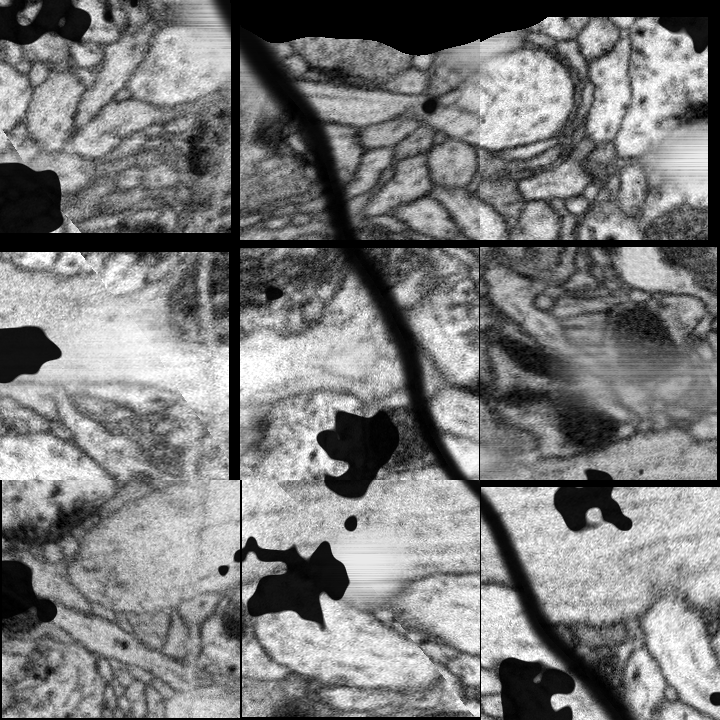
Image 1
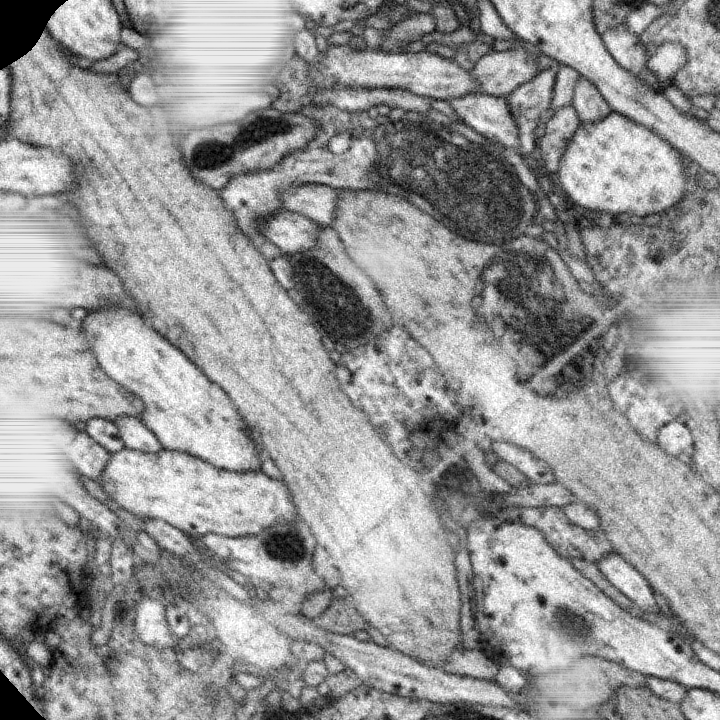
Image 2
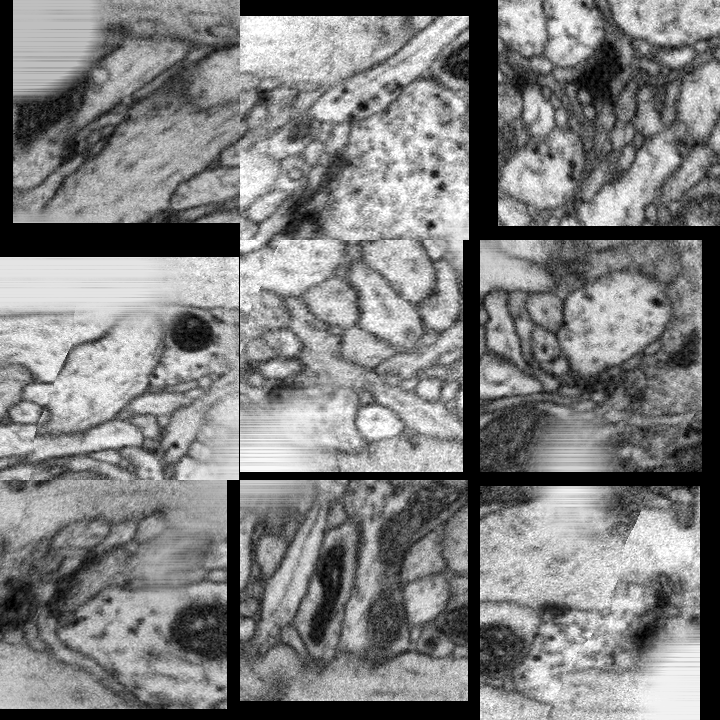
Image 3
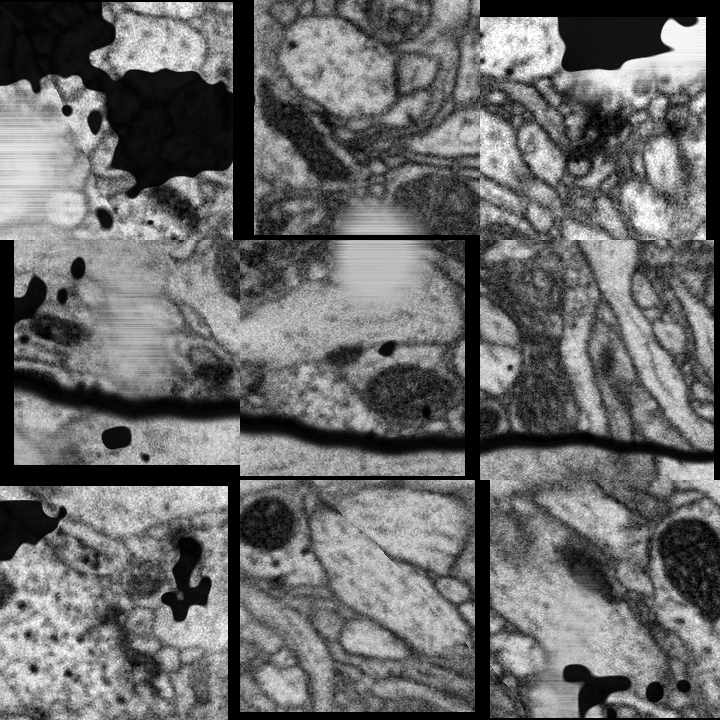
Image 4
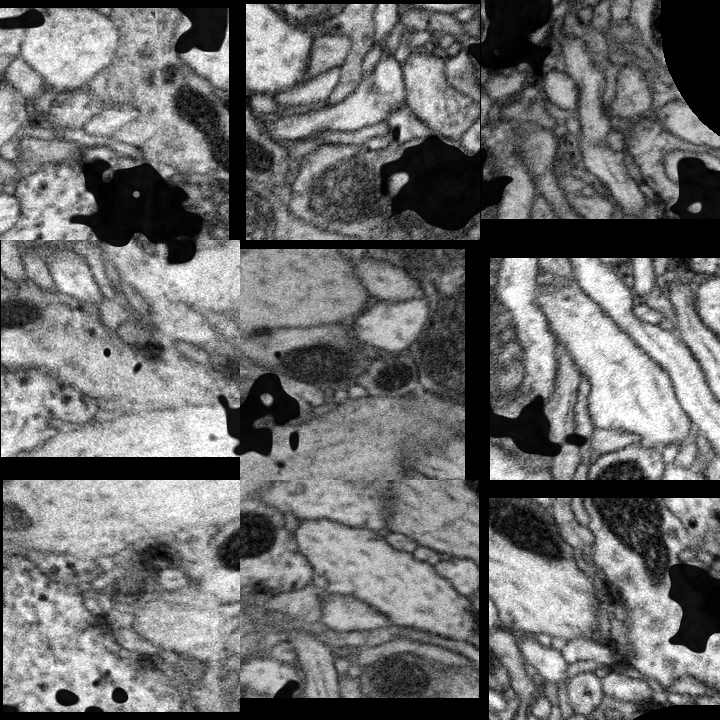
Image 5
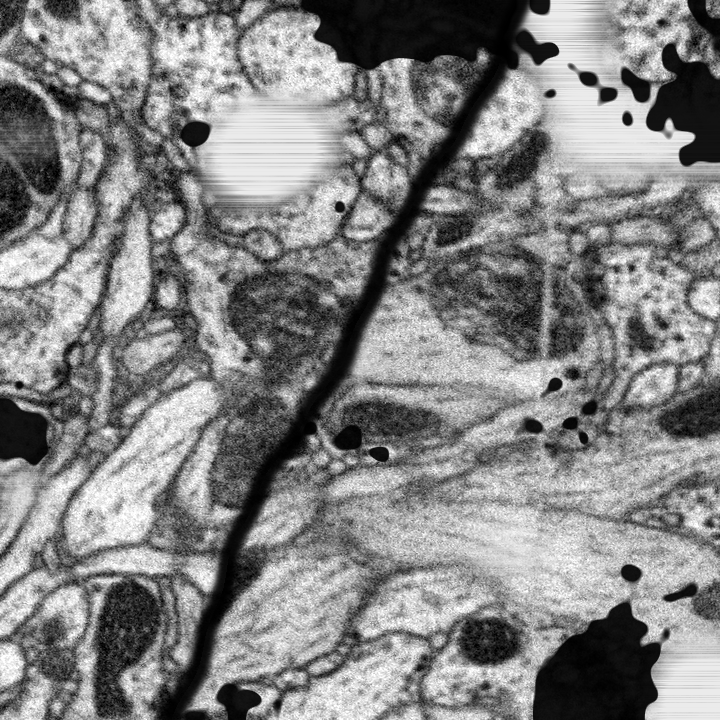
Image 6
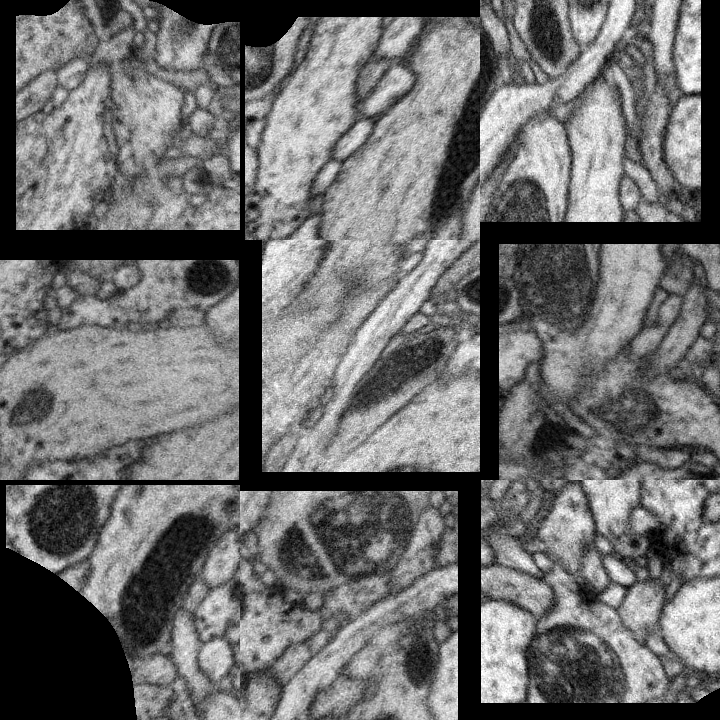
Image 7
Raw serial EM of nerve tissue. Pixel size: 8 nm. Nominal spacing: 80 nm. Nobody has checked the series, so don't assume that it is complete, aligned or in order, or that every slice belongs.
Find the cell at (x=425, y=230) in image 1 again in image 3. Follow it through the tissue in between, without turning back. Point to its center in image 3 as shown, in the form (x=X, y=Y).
(x=492, y=378)

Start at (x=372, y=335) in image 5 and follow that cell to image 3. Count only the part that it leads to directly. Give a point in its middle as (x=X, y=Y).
(x=422, y=600)

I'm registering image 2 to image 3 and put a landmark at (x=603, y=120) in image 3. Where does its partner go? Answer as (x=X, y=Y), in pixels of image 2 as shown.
(x=406, y=11)

